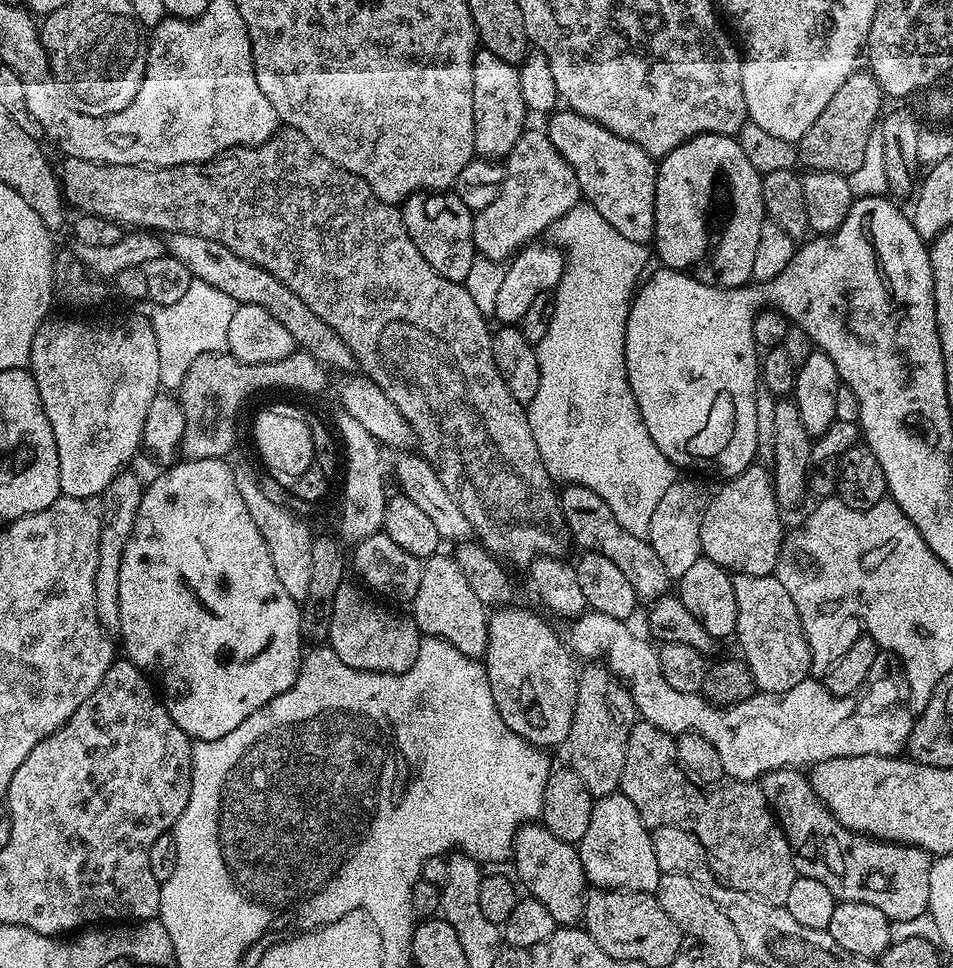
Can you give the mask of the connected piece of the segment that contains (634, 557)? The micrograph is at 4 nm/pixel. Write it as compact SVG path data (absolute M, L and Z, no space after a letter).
M565 483L563 488L559 493L560 512L564 516L564 527L569 537L573 541L577 540L581 549L595 549L610 558L610 562L614 562L614 566L618 566L618 570L622 570L622 574L630 578L630 586L634 586L637 601L651 602L665 595L669 591L670 577L662 562L658 562L658 554L654 554L647 539L630 534L630 530L626 530L626 526L622 526L618 518L614 518L614 510L610 510L610 506L606 506L606 502L602 502L602 498L594 494L594 490L581 484L569 483Z

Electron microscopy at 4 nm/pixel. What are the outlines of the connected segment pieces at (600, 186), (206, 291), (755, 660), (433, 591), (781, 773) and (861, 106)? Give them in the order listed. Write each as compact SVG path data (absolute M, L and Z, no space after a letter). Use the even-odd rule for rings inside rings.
M557 110L547 120L546 131L550 142L554 142L558 154L562 154L562 158L566 158L566 162L574 170L583 199L592 204L594 210L598 210L598 214L602 214L602 218L606 218L606 222L610 222L610 226L614 226L614 230L622 234L622 238L630 238L630 242L647 245L654 237L657 161L648 156L642 146L626 138L618 138L618 134L606 130L598 122L580 116L577 112Z
M193 279L190 290L174 306L159 309L150 323L158 342L158 374L164 390L178 390L196 359L210 352L223 353L228 347L230 318L234 318L237 303L222 290Z
M735 573L732 576L734 594L738 598L738 622L734 640L740 643L743 659L747 661L748 671L759 673L759 660L787 660L792 664L796 656L804 660L810 658L810 646L804 637L800 615L790 590L782 586L776 575L755 576L754 574Z
M437 554L423 561L422 582L418 594L410 602L410 615L424 636L439 636L450 642L454 650L473 658L483 657L488 649L488 617L486 605L470 590L470 582L462 575L455 555Z
M796 766L779 768L761 776L758 781L762 794L768 800L769 808L775 812L780 828L786 834L788 845L792 847L797 873L806 878L816 876L818 882L826 886L826 890L836 895L837 901L853 900L878 906L878 910L882 910L882 914L886 914L893 922L916 920L920 915L923 917L930 902L930 866L933 857L923 848L878 840L842 826L842 822L838 822L836 815L818 798L818 794L812 788L811 779L800 772L803 771Z
M857 70L853 72L850 78L846 78L846 82L842 82L842 86L838 86L834 98L830 98L830 102L826 102L826 110L822 110L822 114L818 114L814 126L810 126L810 130L806 130L806 134L798 142L799 163L805 164L803 166L805 169L814 172L833 172L847 177L851 175L861 166L866 146L872 142L872 131L881 119L882 109L880 110L880 107L884 102L886 102L886 95L880 88L880 83L872 76L871 71Z

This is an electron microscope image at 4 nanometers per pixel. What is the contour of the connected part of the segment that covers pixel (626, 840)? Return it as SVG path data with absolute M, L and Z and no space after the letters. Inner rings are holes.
M617 790L593 803L590 826L586 826L586 834L582 834L578 851L584 879L589 885L623 888L625 892L655 893L662 873L658 858L654 858L652 834L642 822L638 810L634 810L634 802L630 802L623 792Z

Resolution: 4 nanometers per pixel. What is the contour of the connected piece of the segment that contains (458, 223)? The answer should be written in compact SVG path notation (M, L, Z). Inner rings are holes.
M452 190L411 192L402 201L404 225L422 258L455 284L464 284L470 270L476 267L478 253L474 242L474 213Z

